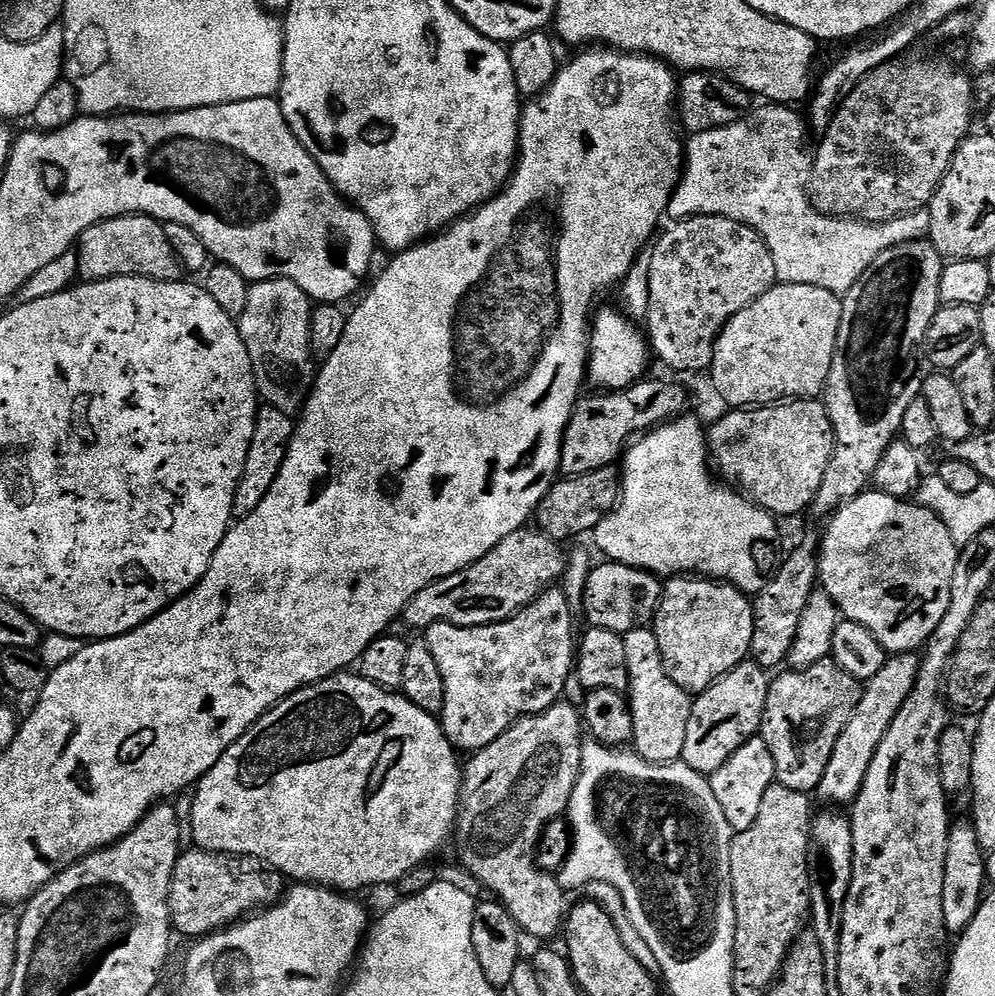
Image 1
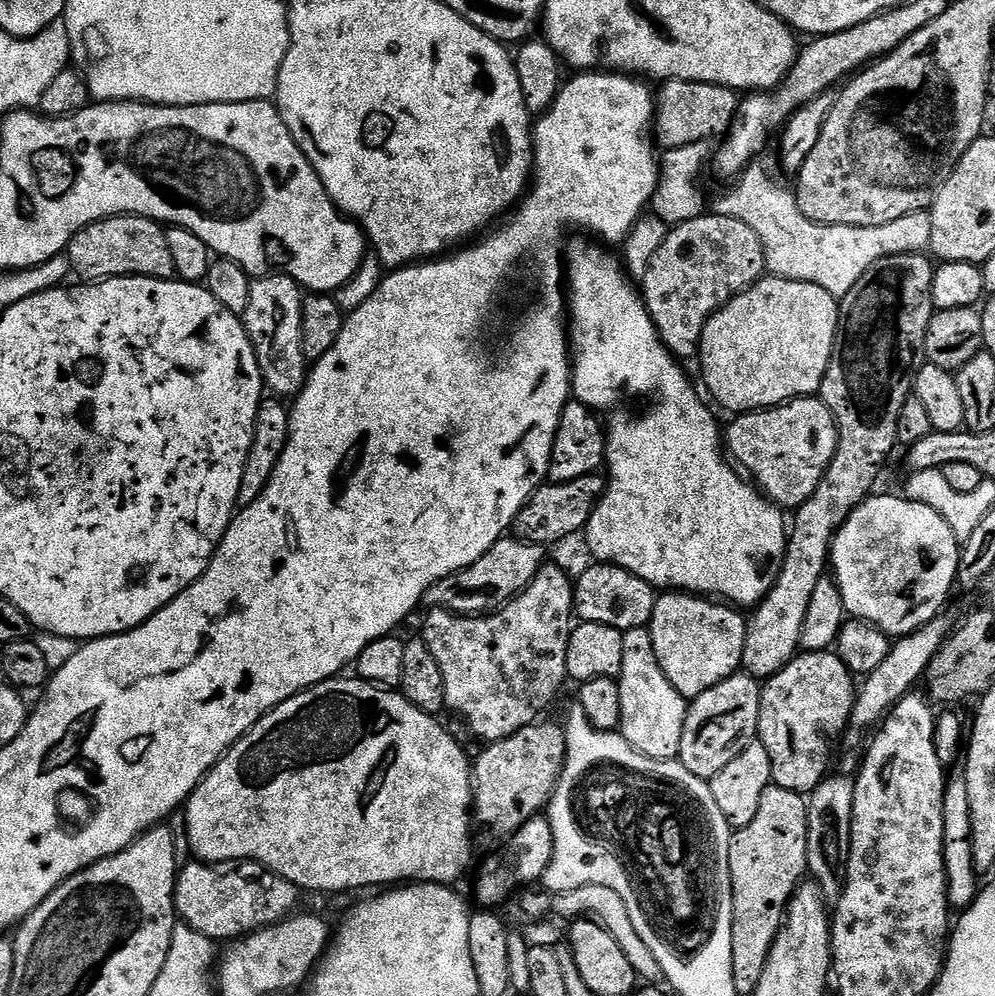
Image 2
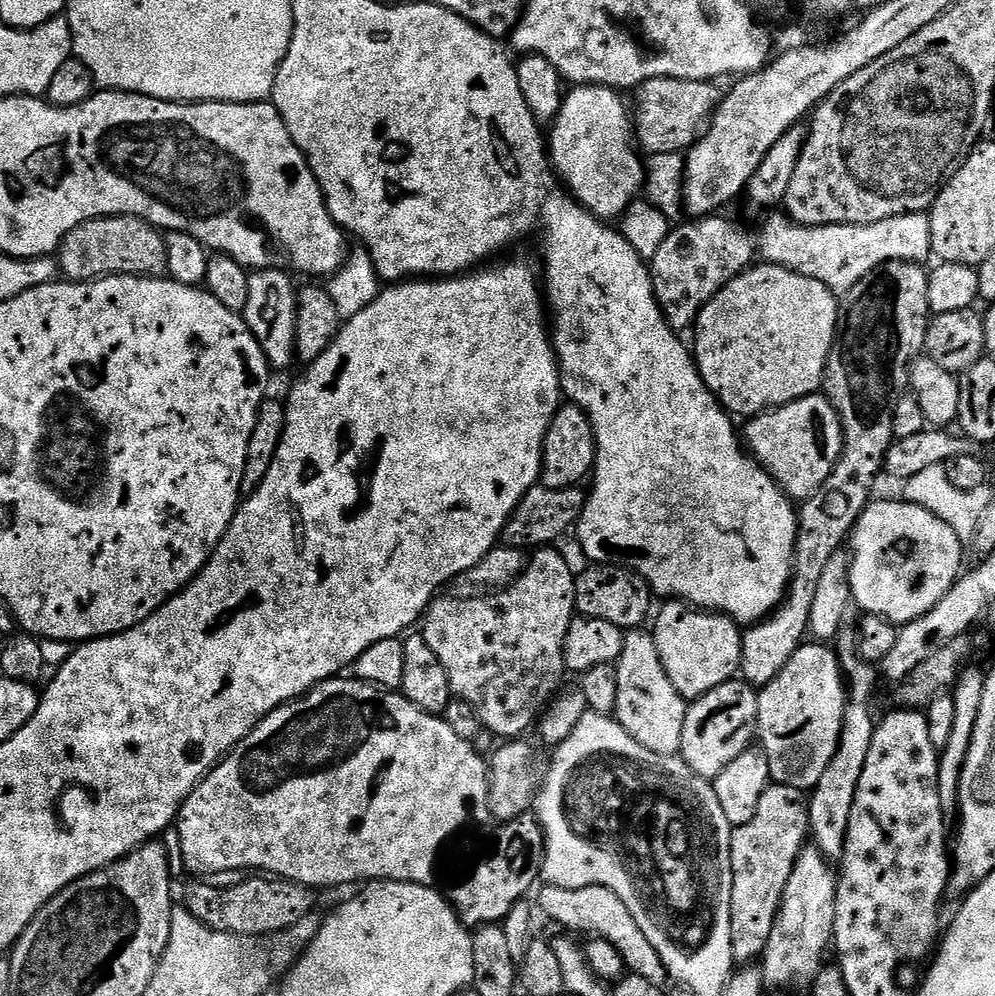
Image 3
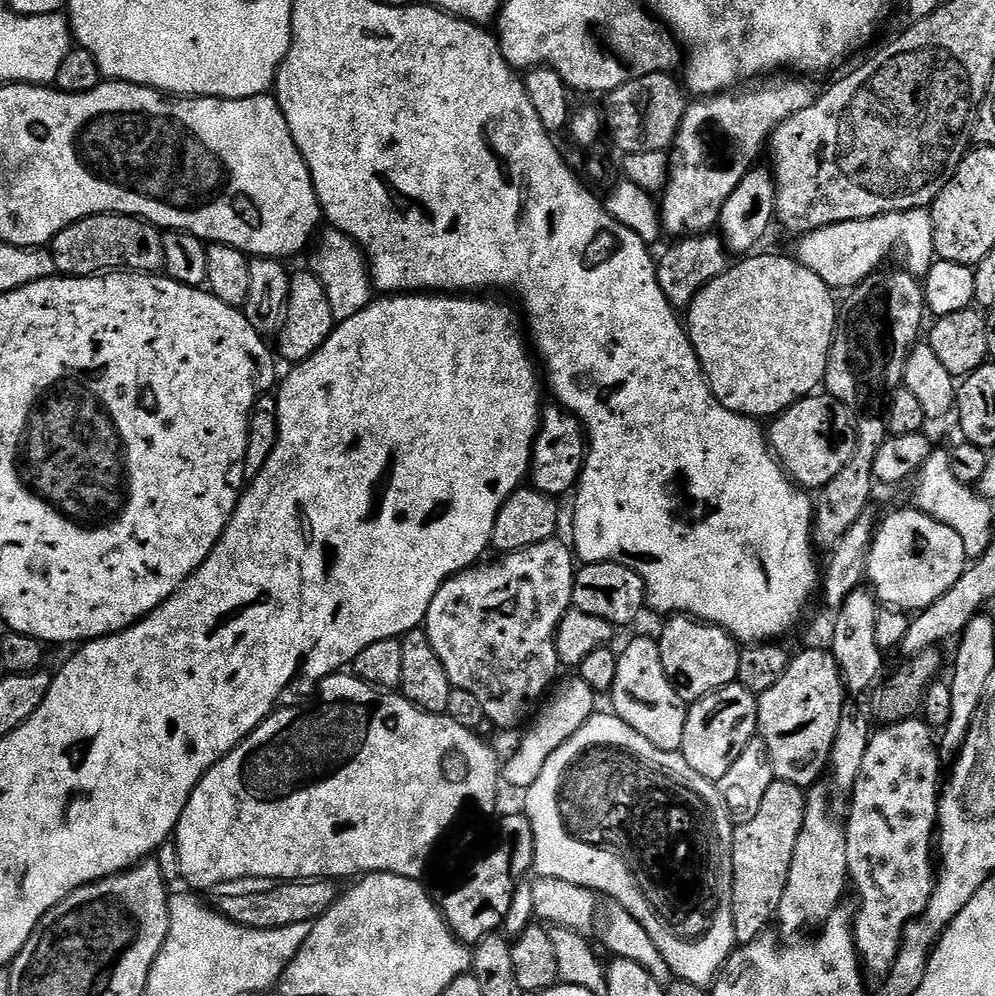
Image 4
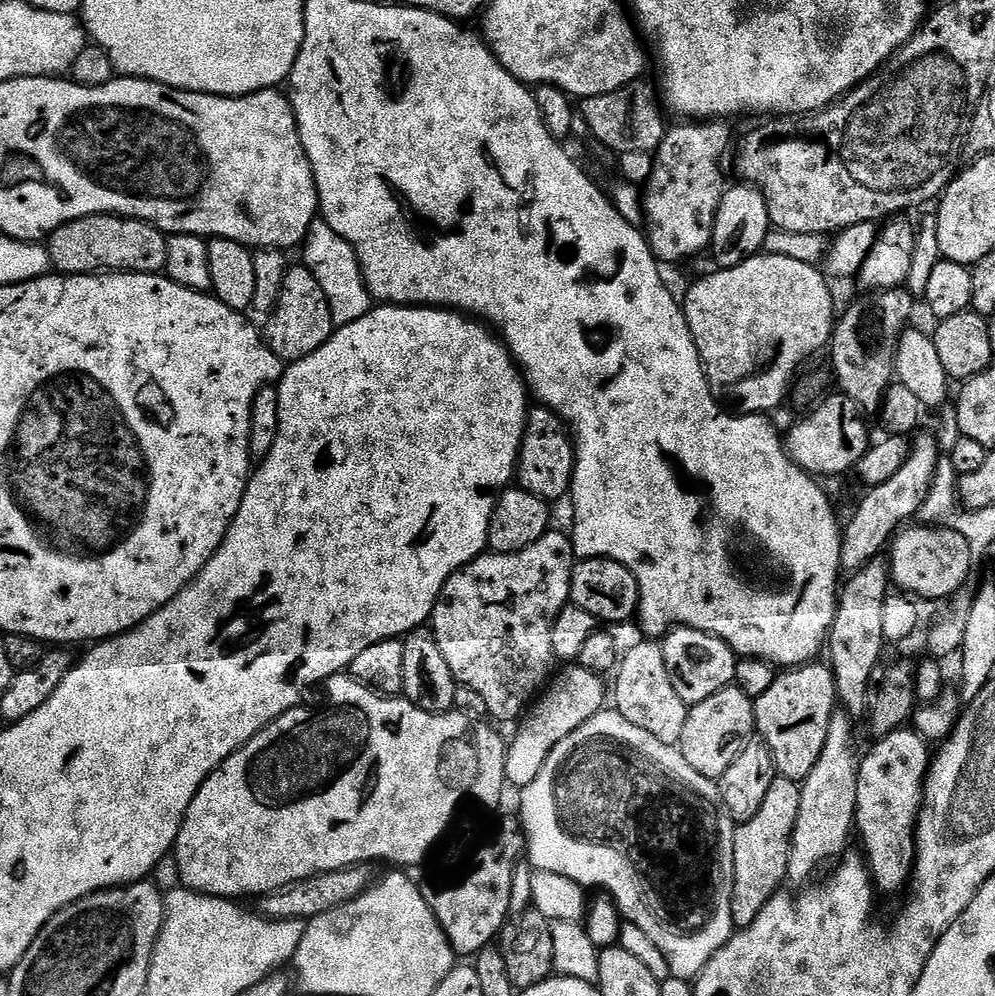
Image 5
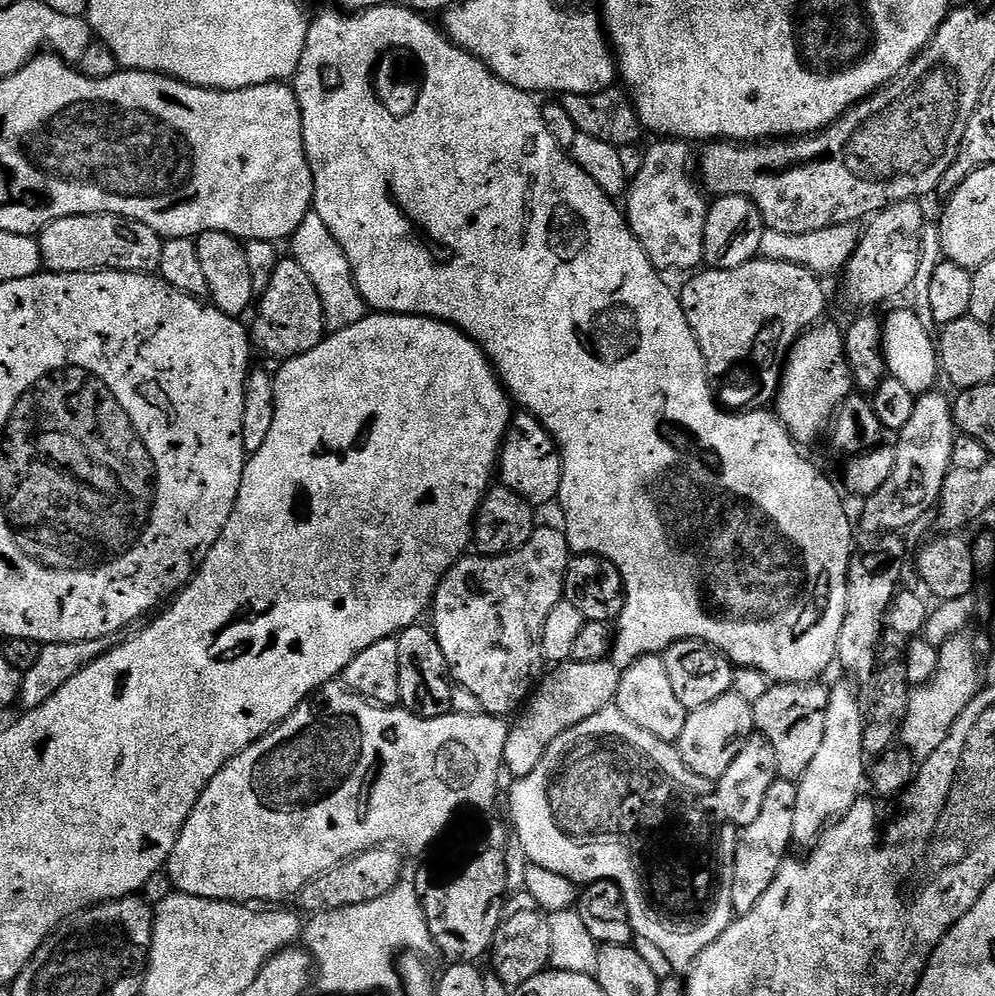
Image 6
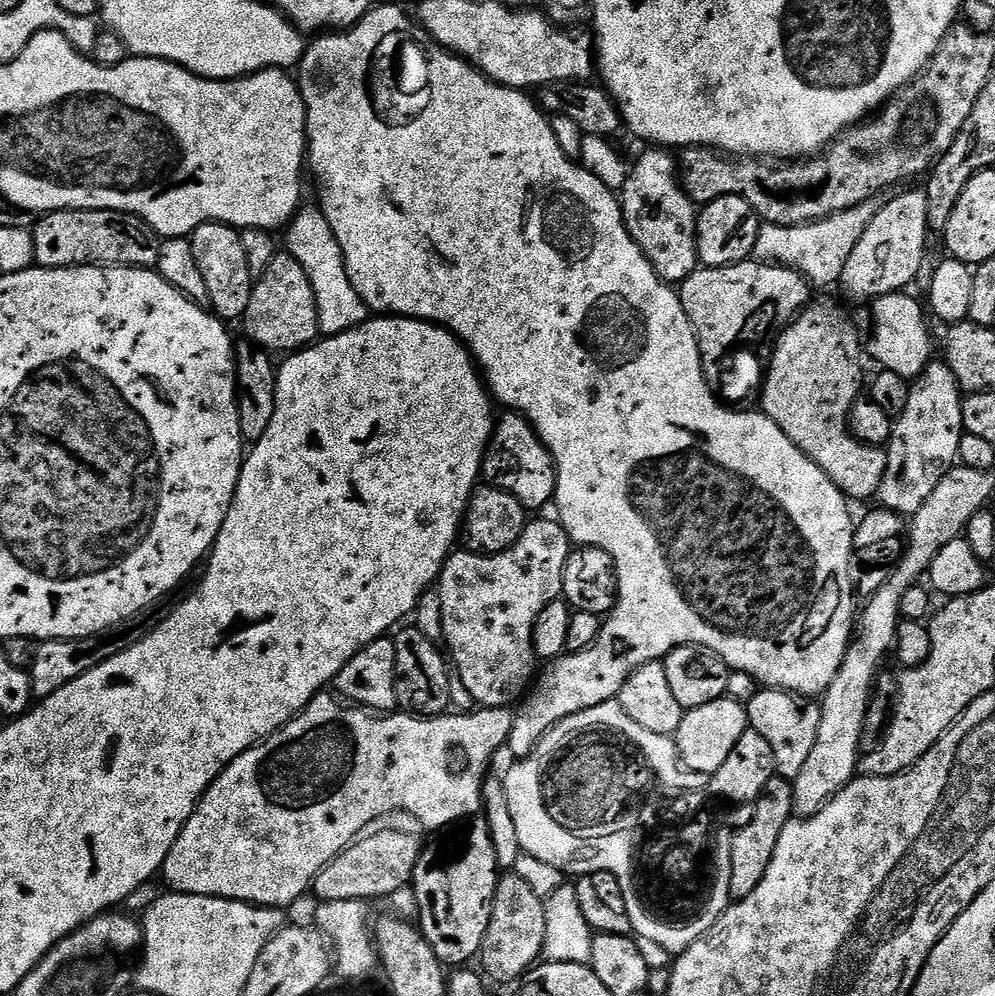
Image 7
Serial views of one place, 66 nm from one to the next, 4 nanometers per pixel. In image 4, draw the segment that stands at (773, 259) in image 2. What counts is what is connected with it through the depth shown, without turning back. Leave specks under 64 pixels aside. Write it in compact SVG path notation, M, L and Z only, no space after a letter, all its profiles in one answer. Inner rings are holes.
M928 208L895 212L869 220L842 222L801 235L799 240L800 245L794 251L795 259L802 266L814 270L814 274L818 274L818 278L822 278L822 282L826 282L826 286L833 290L855 288L873 275L891 252L900 251L908 263L905 264L907 271L917 278L924 277L938 259L934 246L934 222Z

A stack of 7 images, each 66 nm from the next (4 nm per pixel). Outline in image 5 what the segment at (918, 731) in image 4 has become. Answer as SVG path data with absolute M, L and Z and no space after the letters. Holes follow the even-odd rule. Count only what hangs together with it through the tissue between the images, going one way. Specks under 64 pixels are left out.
M908 726L879 737L875 743L860 760L854 832L857 837L860 835L859 847L873 885L879 891L881 888L884 892L896 892L911 881L916 867L916 823L924 805L930 744Z

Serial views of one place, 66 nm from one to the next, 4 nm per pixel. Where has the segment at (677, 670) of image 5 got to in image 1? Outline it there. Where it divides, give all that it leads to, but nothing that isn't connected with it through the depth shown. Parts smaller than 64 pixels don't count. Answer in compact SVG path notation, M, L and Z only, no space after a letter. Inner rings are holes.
M677 574L663 585L656 618L650 627L658 638L658 650L662 654L666 674L670 674L684 692L699 694L749 659L750 642L754 638L752 600L733 584L695 574Z

